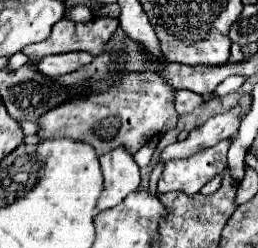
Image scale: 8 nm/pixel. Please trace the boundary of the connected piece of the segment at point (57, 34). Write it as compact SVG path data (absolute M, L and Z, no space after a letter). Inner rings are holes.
M95 17L88 24L62 18L60 22L54 24L52 34L46 40L26 46L22 54L26 54L28 62L32 64L38 62L38 58L52 54L66 54L74 50L84 50L98 56L106 40L110 40L110 36L115 33L118 26L118 19L113 18Z

